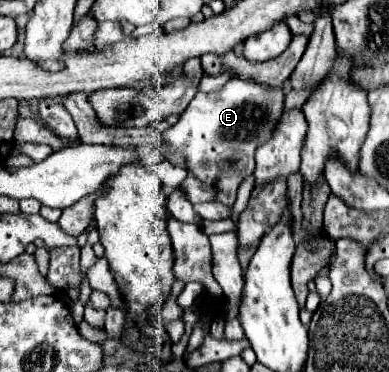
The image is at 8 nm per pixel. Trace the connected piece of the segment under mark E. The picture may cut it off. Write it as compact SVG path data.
M232 79L216 93L196 93L188 111L164 133L164 139L172 151L186 157L194 177L220 191L216 201L234 205L238 185L254 171L256 147L270 139L282 109L284 93L280 89Z

